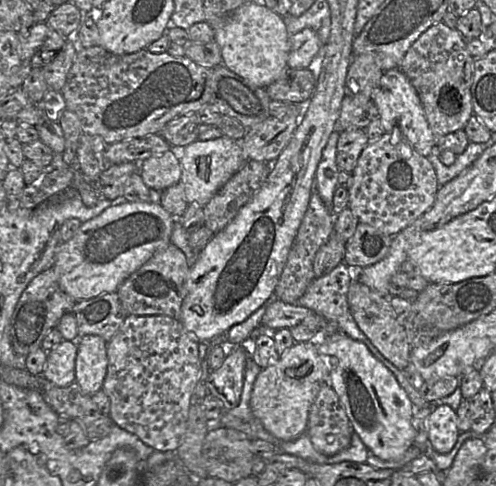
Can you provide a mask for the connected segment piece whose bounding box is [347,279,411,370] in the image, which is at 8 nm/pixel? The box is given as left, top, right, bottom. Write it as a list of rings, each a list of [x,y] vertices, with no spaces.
[[[357,279],[350,282],[347,300],[350,312],[359,329],[377,350],[397,368],[403,370],[410,363],[411,346],[406,329],[391,307],[390,297],[380,296]]]

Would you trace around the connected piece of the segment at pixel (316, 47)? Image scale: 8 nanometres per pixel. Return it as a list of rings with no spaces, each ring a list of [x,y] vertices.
[[[305,28],[289,37],[290,51],[287,64],[290,68],[306,69],[323,46],[318,34]]]

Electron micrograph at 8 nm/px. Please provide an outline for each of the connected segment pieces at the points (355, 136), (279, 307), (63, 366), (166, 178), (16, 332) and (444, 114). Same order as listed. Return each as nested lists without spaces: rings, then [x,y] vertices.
[[[351,129],[339,132],[336,162],[340,171],[352,172],[359,155],[369,143],[365,129]]]
[[[277,298],[270,301],[261,319],[264,329],[278,330],[281,328],[292,328],[299,324],[313,311],[299,306],[296,303],[288,304]]]
[[[63,340],[47,354],[43,377],[58,387],[66,387],[74,383],[77,343]]]
[[[172,147],[161,155],[151,156],[139,163],[138,173],[149,189],[163,191],[180,182],[182,170],[179,152],[181,150]]]
[[[53,266],[35,276],[22,292],[11,317],[10,342],[14,352],[26,357],[41,348],[45,336],[56,328],[64,314],[74,311],[76,303],[76,300],[59,287]]]
[[[440,21],[418,37],[401,62],[399,68],[418,93],[435,145],[445,135],[464,129],[473,115],[471,85],[474,60],[459,31]]]

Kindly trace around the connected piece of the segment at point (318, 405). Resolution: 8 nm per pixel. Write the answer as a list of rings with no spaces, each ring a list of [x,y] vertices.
[[[329,381],[322,384],[310,408],[306,430],[314,449],[323,455],[335,455],[351,443],[353,427]]]

